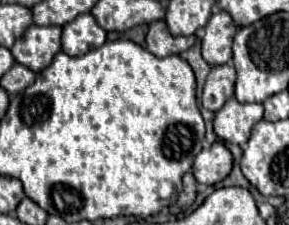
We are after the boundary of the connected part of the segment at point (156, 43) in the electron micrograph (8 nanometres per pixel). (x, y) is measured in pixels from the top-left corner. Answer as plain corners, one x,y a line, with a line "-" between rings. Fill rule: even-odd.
164,20
152,22
146,34
146,50
154,56
172,56
188,50
196,42
196,36
172,36
164,24

